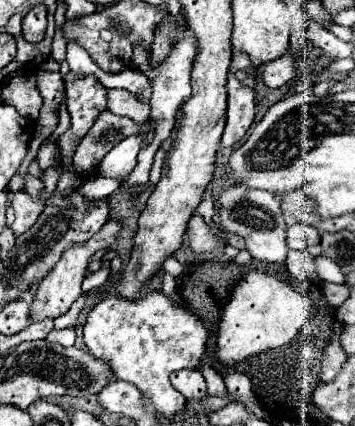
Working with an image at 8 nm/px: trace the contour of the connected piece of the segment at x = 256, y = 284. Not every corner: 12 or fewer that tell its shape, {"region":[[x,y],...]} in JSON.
{"region":[[245,273],[223,307],[215,359],[233,367],[283,347],[313,303]]}

